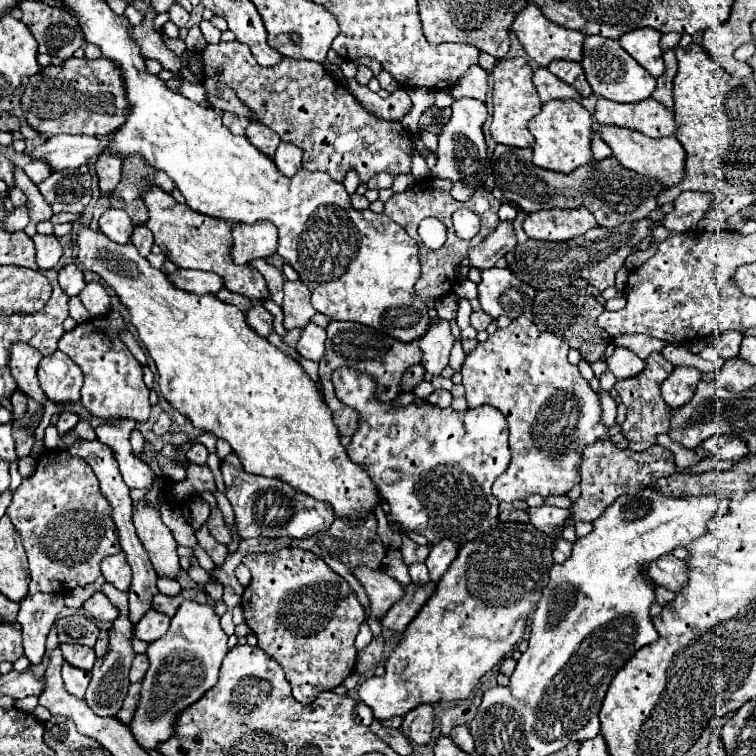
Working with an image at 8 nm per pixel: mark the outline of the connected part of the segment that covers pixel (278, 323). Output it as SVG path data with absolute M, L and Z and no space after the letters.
M272 300L262 301L262 305L265 309L267 309L273 316L273 327L274 331L278 333L280 336L284 336L286 334L286 329L283 327L283 318L284 314L278 305L276 305Z

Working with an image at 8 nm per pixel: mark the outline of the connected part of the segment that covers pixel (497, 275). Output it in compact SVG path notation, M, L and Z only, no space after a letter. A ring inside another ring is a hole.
M492 267L492 269L484 269L480 271L480 283L478 283L478 301L482 311L486 311L488 315L492 315L494 319L500 315L508 315L512 319L516 319L518 315L522 315L526 309L532 307L532 299L534 299L534 289L526 287L522 281L518 281L510 269L500 269L500 267ZM516 291L522 295L522 303L520 307L512 307L506 309L500 299L506 299L506 293Z

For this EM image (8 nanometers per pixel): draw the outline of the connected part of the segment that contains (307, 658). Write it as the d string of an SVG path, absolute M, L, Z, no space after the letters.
M284 547L284 549L272 551L272 553L248 553L248 555L244 555L242 563L244 563L244 565L250 569L250 573L252 573L252 581L250 581L250 585L246 587L248 593L242 595L244 619L246 619L248 627L254 631L254 635L258 637L258 647L260 647L262 651L266 651L268 655L272 655L272 657L282 665L284 673L286 673L286 679L288 679L288 683L292 685L292 695L294 695L294 699L296 699L298 703L302 703L302 705L310 705L320 693L332 691L334 687L338 687L338 685L354 671L354 663L356 663L354 639L356 639L356 635L358 635L358 631L360 631L360 625L366 621L364 609L362 609L362 605L360 605L360 601L358 601L354 589L348 585L348 581L342 579L340 575L336 575L320 557L316 557L316 555L310 553L310 551L298 549L298 547Z

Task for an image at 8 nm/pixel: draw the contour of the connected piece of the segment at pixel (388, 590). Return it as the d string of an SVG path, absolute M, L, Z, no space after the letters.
M360 565L352 569L352 575L360 581L364 587L368 601L370 601L370 613L374 619L382 619L386 611L404 595L404 587L388 577L382 569L372 571L366 565Z

